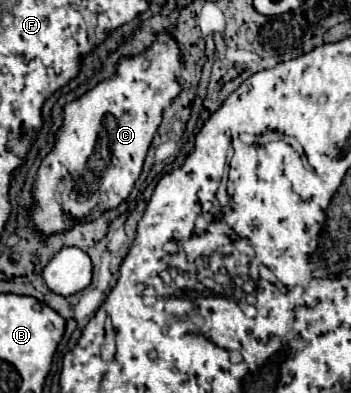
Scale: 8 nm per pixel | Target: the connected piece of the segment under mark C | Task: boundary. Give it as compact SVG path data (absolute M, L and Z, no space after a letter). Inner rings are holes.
M159 32L155 34L153 48L135 58L121 58L115 78L97 84L85 96L63 108L65 112L63 128L57 136L53 152L43 160L37 172L37 184L33 188L35 206L31 210L31 218L41 234L53 234L65 230L75 220L83 218L93 220L101 212L119 206L131 194L133 184L141 174L143 160L153 140L153 134L161 124L161 112L181 90L177 84L177 70L179 70L179 46L167 32ZM145 56L151 58L149 68L143 68Z

